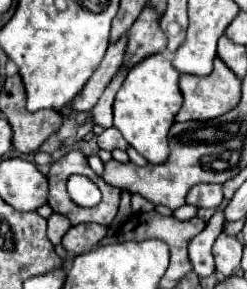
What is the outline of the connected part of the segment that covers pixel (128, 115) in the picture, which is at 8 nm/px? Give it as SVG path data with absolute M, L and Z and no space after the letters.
M157 53L157 57L149 57L149 61L141 61L137 69L131 69L115 95L113 113L115 113L115 127L127 139L137 153L141 153L149 163L159 165L169 157L167 135L171 125L175 123L175 115L183 105L181 91L177 87L179 73L173 71L171 59L165 53Z

